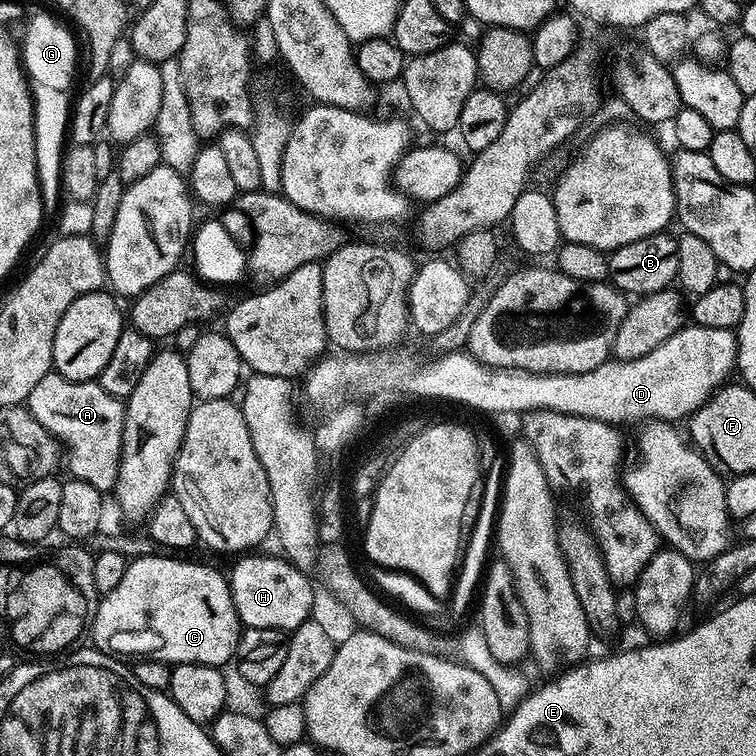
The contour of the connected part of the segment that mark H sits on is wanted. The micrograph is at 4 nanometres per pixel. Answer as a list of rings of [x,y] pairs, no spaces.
[[[260,554],[241,555],[232,568],[232,576],[230,572],[232,597],[241,625],[244,628],[273,628],[291,634],[312,615],[313,581],[308,581],[305,573],[287,558],[256,555]]]

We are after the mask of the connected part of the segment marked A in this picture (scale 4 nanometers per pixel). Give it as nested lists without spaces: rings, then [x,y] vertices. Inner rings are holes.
[[[53,370],[30,390],[26,401],[28,413],[38,422],[47,432],[56,437],[61,445],[66,449],[66,468],[68,468],[75,479],[82,482],[90,482],[100,493],[108,494],[116,487],[116,475],[120,469],[120,447],[122,446],[122,434],[124,433],[124,404],[117,397],[106,394],[106,390],[99,382],[91,380],[67,380],[59,372]]]

